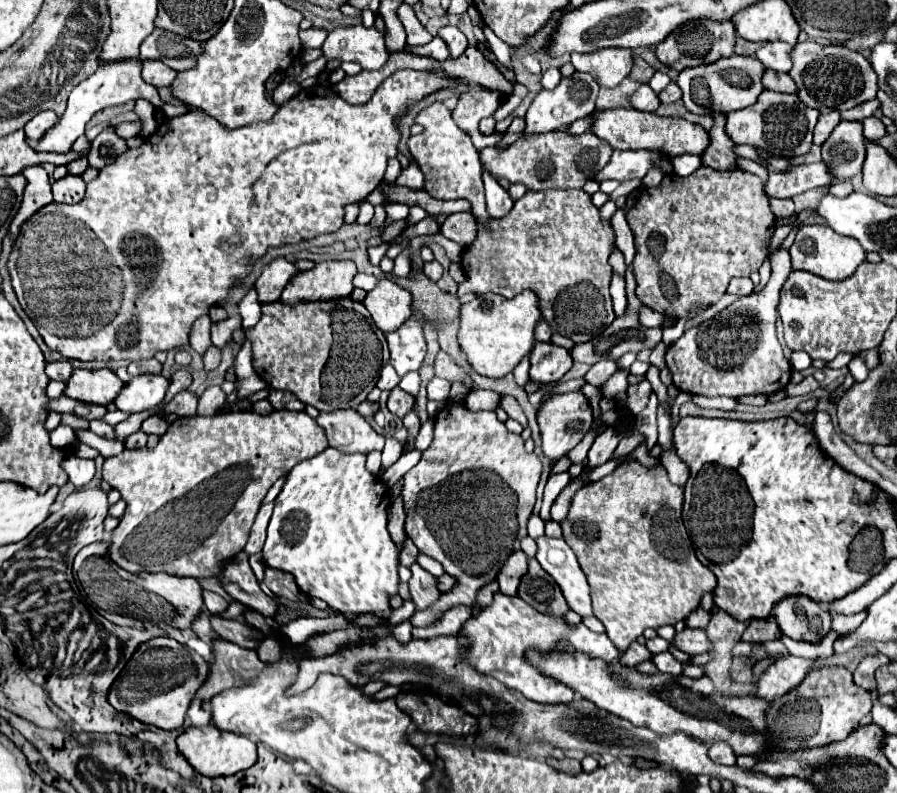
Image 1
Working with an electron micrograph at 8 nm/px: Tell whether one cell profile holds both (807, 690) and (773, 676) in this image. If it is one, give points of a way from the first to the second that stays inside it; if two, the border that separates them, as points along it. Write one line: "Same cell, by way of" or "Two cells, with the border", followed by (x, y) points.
Two cells, with the border (770, 703), (775, 698), (783, 697), (785, 694), (790, 693), (791, 690), (794, 690), (816, 666)

